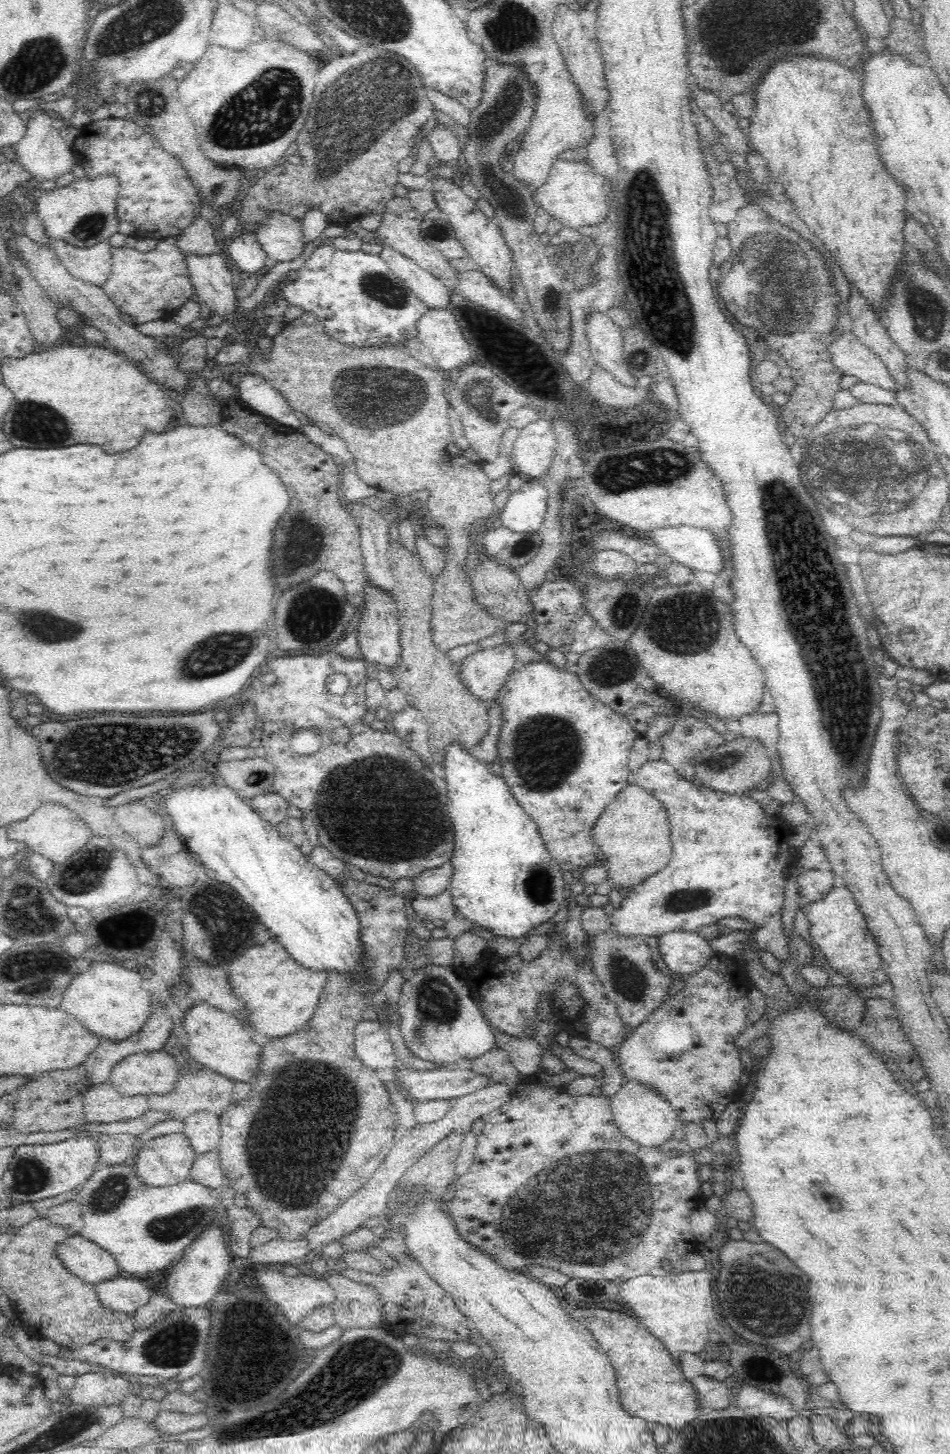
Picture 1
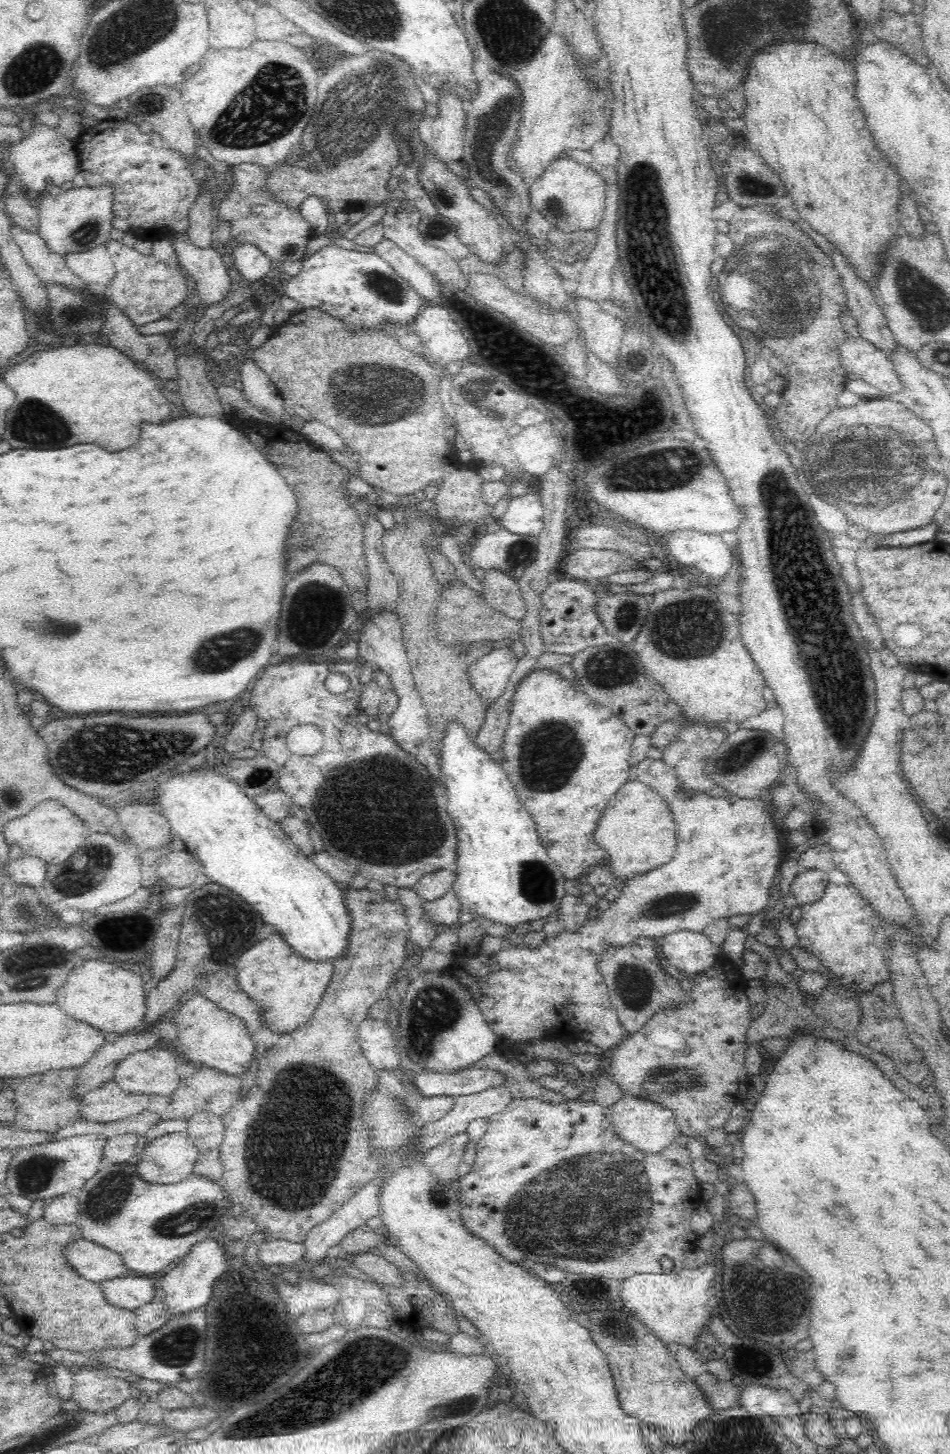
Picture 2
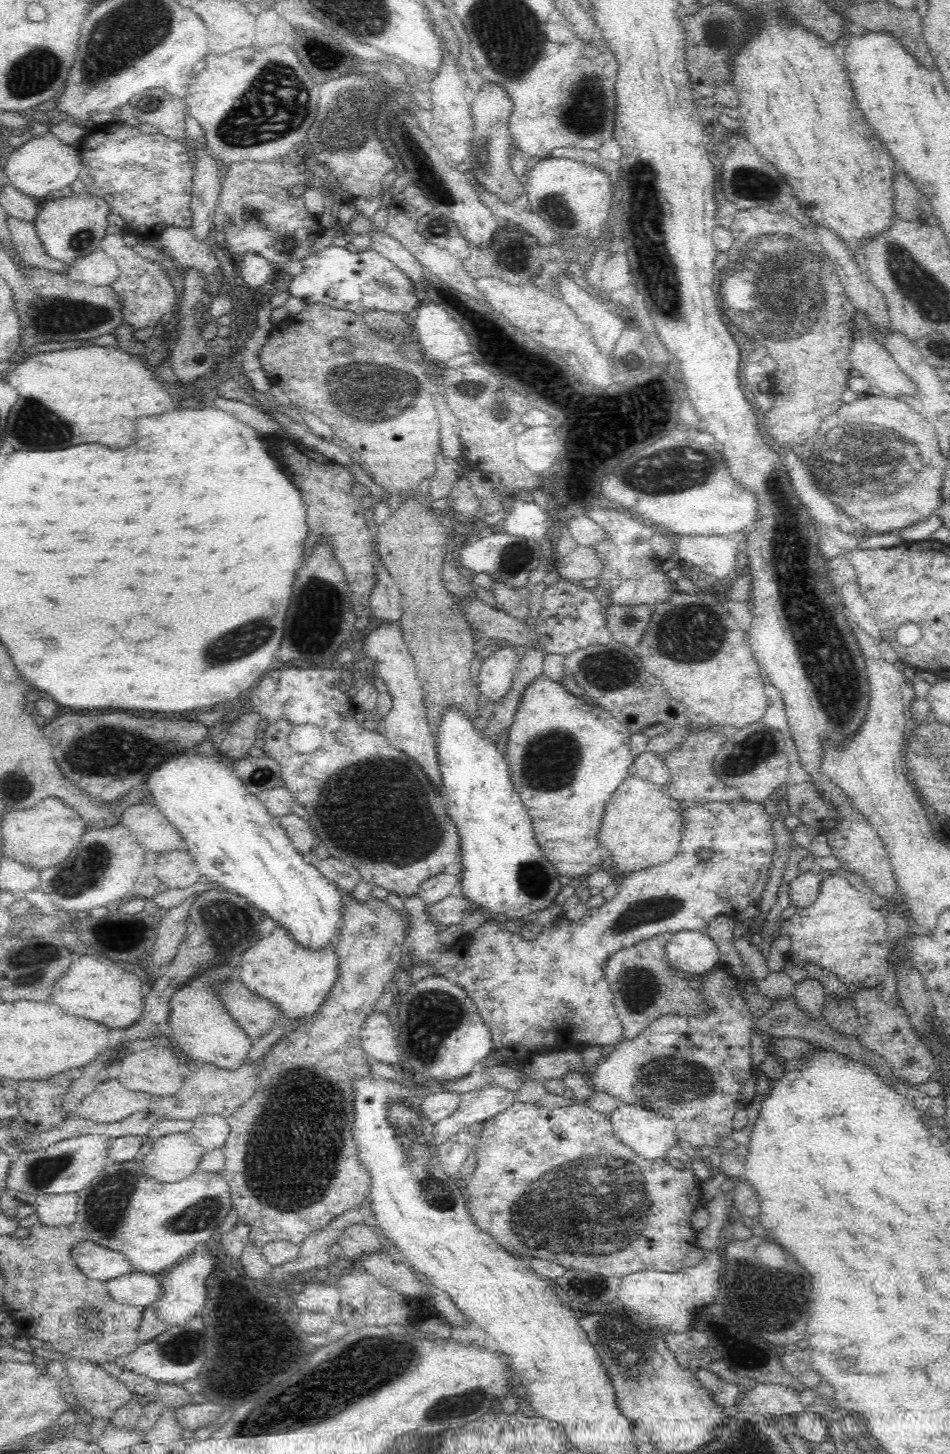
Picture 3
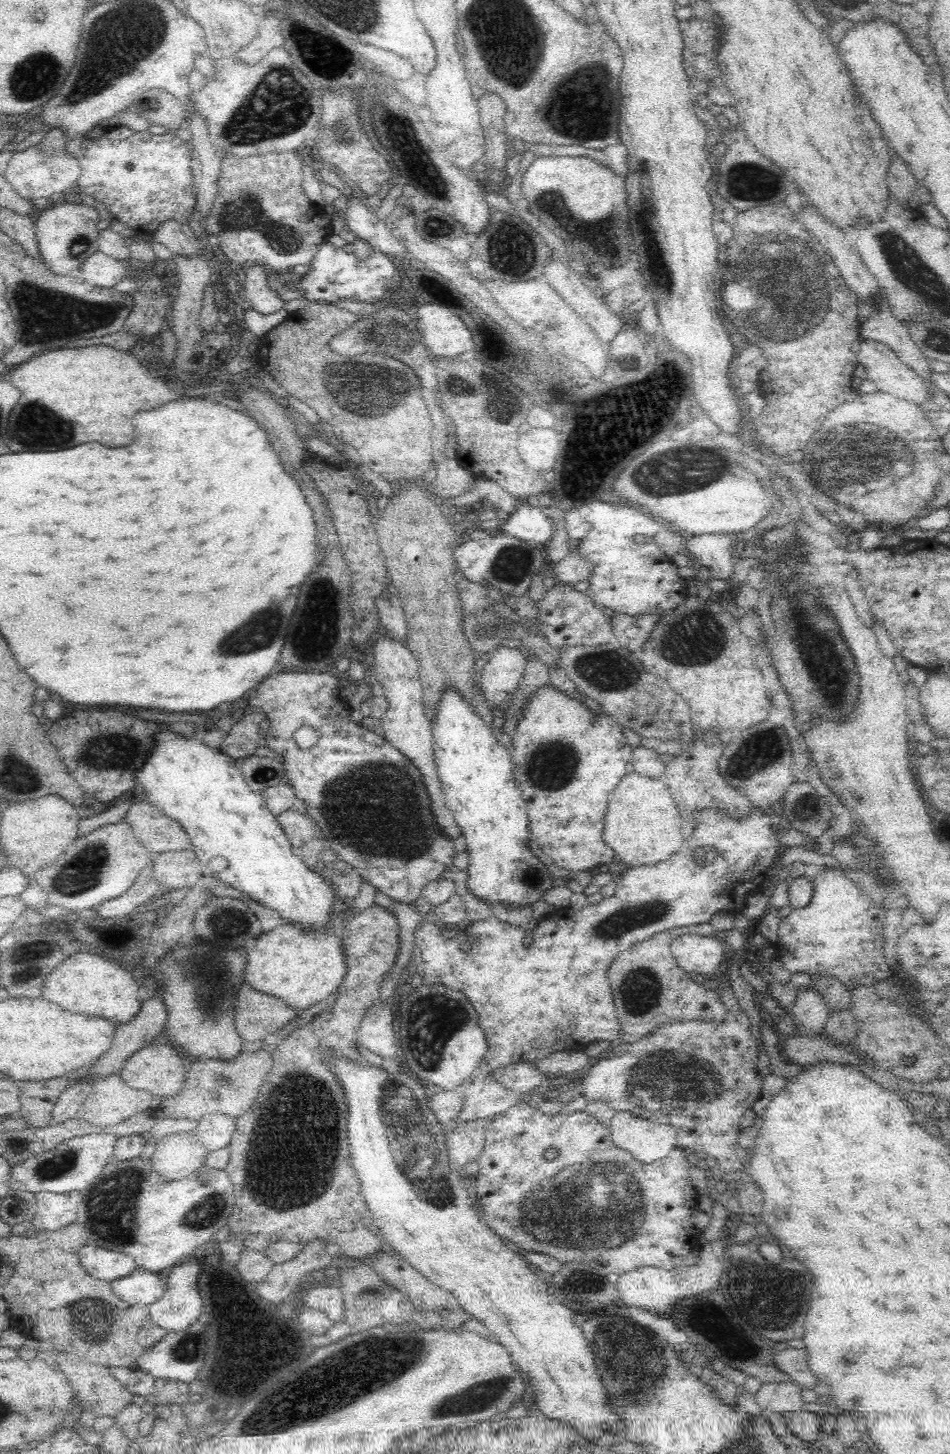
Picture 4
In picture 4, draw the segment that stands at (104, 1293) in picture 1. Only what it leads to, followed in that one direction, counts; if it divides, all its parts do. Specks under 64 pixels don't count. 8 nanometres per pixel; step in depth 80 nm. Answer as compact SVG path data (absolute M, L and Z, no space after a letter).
M134 1272L111 1282L113 1293L129 1304L154 1304L165 1293L166 1286L158 1274Z

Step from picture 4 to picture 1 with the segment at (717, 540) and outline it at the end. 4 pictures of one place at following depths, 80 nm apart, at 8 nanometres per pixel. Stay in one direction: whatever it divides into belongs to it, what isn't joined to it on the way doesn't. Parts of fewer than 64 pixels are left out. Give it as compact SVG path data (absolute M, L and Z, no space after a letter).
M694 526L657 528L650 532L650 537L644 538L658 545L662 553L678 564L694 568L694 571L720 574L724 570L726 560L716 538L708 530Z

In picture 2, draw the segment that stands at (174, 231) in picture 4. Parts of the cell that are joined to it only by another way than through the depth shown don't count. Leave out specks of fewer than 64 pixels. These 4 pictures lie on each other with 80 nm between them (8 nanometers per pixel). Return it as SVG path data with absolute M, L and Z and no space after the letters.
M188 232L170 233L166 238L174 248L178 264L196 286L197 297L205 306L220 302L231 280L218 251L194 246Z

